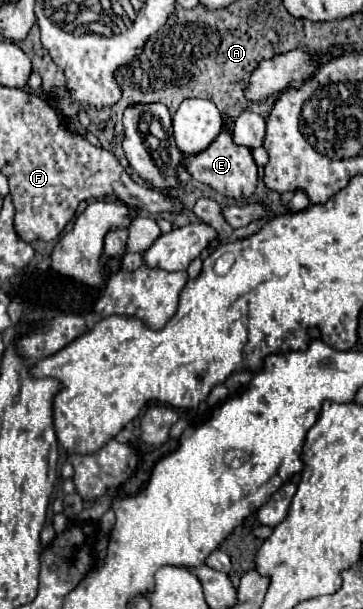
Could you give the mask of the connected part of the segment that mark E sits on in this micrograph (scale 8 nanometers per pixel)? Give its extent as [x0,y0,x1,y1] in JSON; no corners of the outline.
[182,131,258,201]

